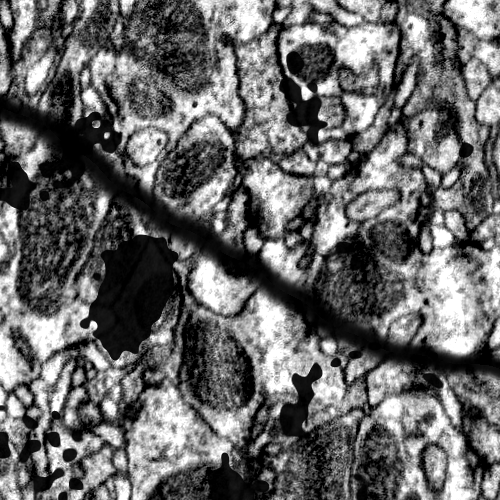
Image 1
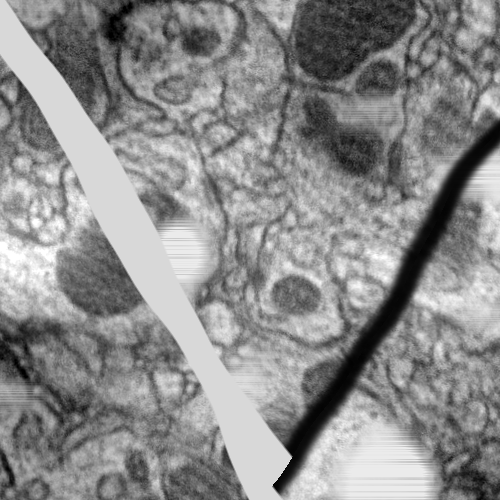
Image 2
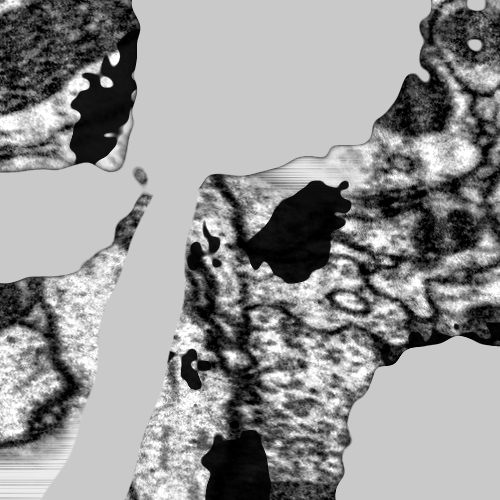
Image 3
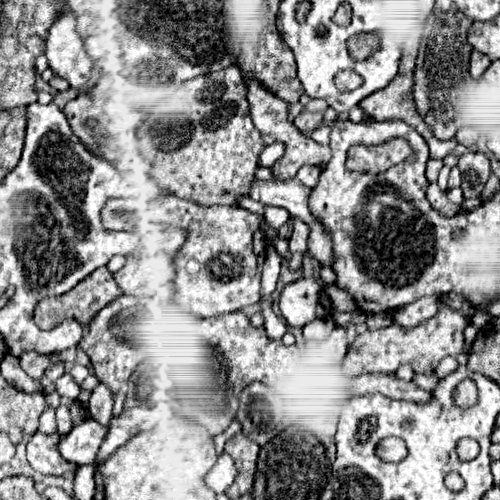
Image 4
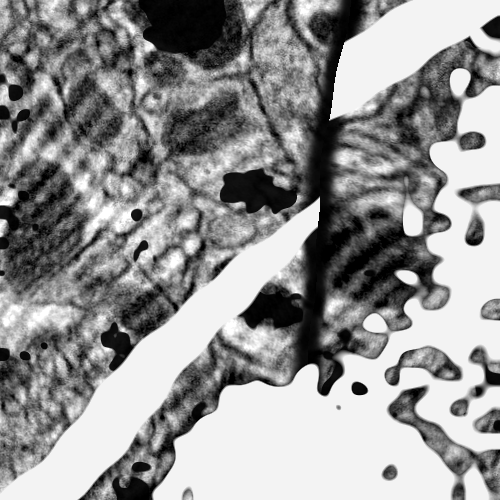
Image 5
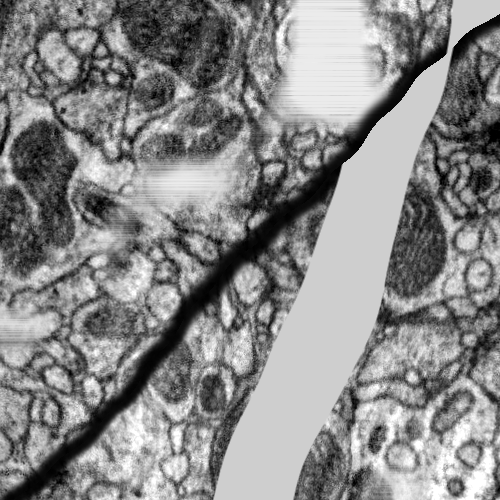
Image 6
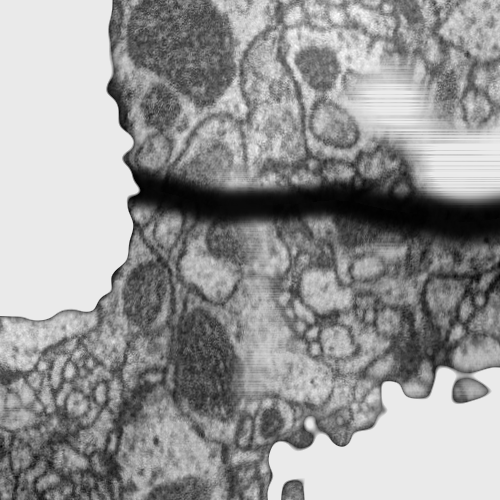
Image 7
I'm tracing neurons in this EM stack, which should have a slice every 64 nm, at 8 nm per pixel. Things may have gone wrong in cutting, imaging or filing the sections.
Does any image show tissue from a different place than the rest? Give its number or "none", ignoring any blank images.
3

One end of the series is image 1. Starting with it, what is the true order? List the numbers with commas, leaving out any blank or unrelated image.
1, 7, 5, 2, 4, 6

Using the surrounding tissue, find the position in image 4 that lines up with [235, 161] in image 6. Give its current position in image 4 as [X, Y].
[239, 138]

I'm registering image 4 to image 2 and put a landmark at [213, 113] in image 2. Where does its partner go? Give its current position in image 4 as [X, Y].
[312, 103]

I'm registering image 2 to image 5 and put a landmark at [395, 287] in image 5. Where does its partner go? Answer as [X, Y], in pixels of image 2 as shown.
[99, 290]

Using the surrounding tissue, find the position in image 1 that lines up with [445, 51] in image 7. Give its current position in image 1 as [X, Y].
[445, 30]

